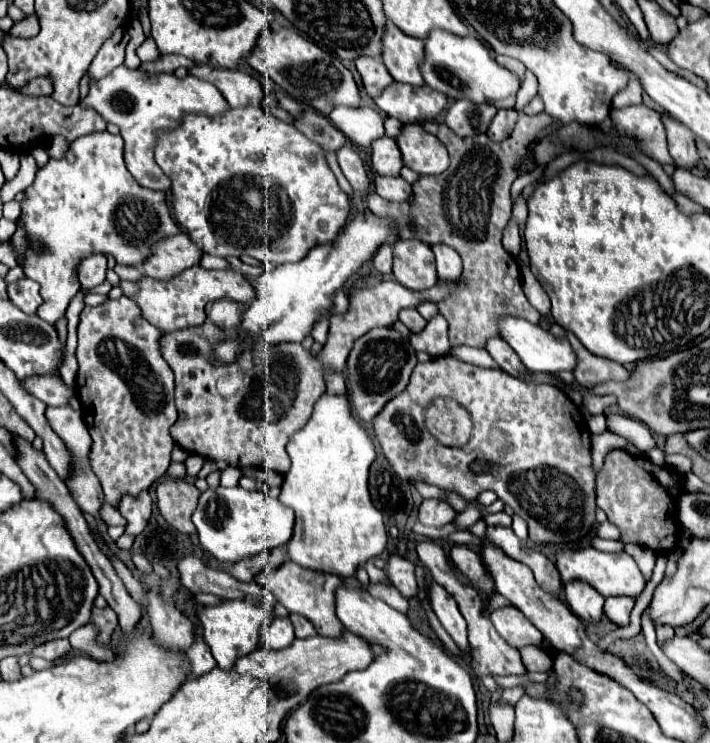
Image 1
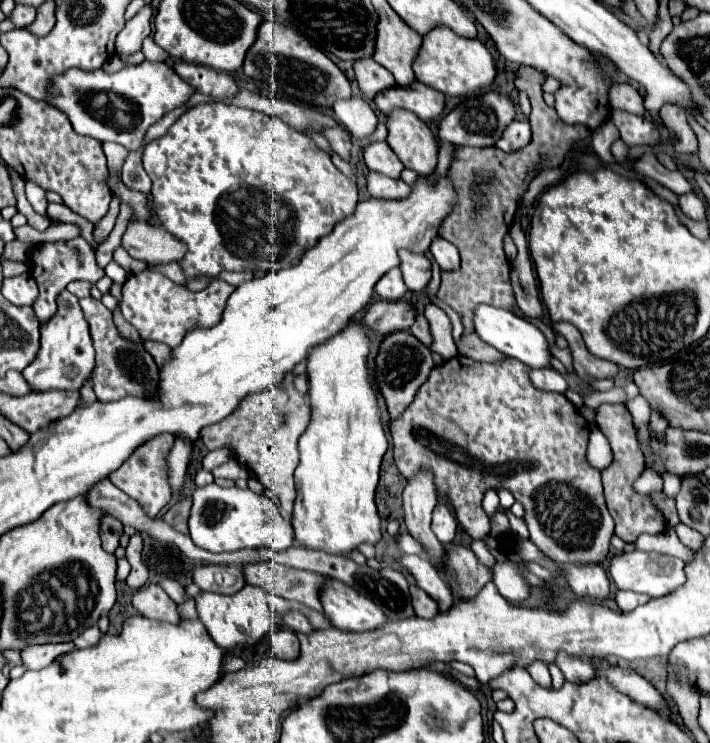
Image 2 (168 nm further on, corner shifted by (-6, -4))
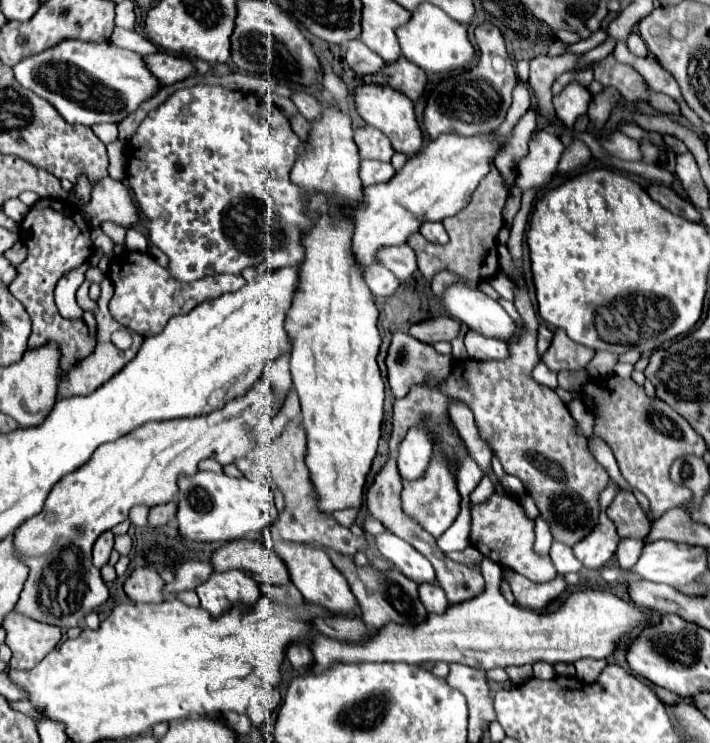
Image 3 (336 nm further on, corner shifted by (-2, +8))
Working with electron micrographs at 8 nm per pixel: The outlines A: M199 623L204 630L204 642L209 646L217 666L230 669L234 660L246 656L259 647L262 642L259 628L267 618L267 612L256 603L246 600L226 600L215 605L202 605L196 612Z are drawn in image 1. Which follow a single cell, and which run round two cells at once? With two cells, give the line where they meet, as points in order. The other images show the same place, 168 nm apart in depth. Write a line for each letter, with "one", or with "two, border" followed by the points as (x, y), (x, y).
A: one

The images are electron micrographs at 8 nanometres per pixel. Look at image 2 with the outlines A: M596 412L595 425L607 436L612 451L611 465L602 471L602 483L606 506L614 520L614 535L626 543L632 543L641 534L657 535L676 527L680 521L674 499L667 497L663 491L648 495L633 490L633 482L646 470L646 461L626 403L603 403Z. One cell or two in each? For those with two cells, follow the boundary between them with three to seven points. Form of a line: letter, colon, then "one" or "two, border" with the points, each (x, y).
A: two, border (650, 495), (652, 502), (662, 514), (668, 527)

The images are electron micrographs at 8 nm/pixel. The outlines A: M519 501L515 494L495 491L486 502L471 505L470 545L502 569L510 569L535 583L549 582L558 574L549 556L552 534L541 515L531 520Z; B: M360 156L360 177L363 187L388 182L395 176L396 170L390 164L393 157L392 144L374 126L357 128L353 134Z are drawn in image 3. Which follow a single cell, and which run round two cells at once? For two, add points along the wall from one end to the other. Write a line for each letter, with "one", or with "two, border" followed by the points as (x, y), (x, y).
A: two, border (535, 520), (533, 548), (539, 553), (548, 554)
B: two, border (360, 159), (376, 159), (389, 163)

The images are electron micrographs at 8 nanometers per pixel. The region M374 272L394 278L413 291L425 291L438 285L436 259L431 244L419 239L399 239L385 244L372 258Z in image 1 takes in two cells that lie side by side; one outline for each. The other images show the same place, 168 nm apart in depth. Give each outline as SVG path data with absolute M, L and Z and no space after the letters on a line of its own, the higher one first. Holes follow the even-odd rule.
M399 239L392 243L392 275L398 284L413 291L438 285L436 259L431 244L419 239Z
M385 244L377 251L372 258L374 272L383 278L389 278L392 275L393 254L392 244Z

